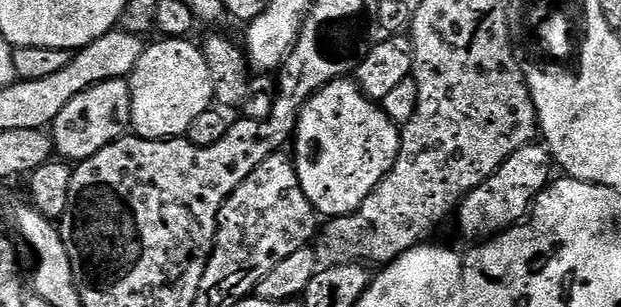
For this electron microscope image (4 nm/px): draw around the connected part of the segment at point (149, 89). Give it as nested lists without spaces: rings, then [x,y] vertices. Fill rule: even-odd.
[[[165,38],[152,46],[146,45],[139,64],[128,79],[131,100],[131,130],[138,138],[179,138],[188,135],[191,124],[204,110],[214,105],[211,68],[207,68],[204,49],[193,40]]]

